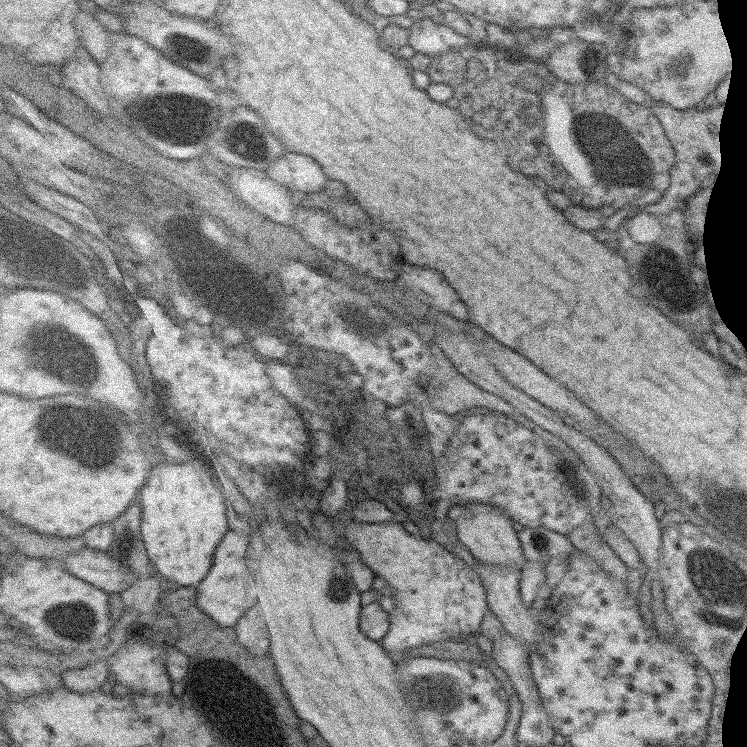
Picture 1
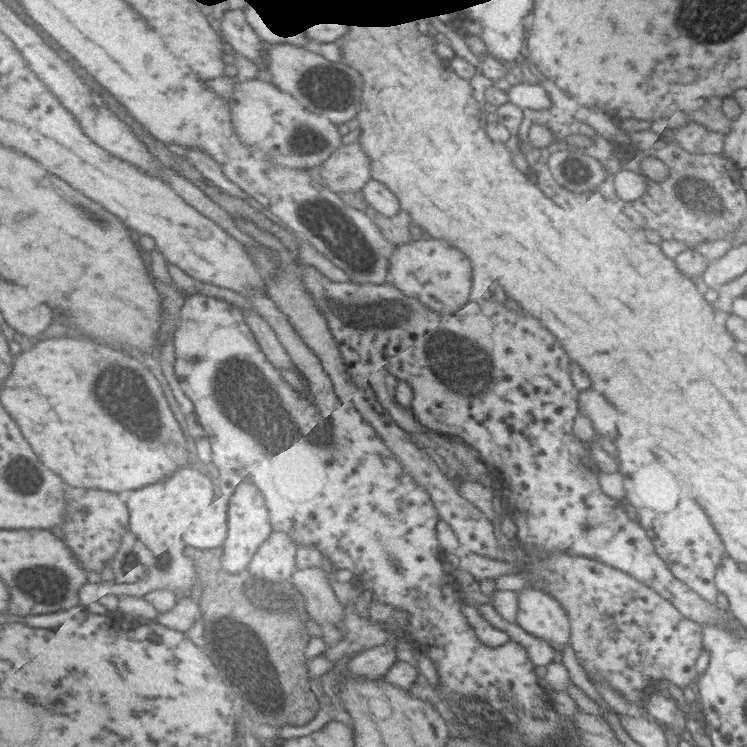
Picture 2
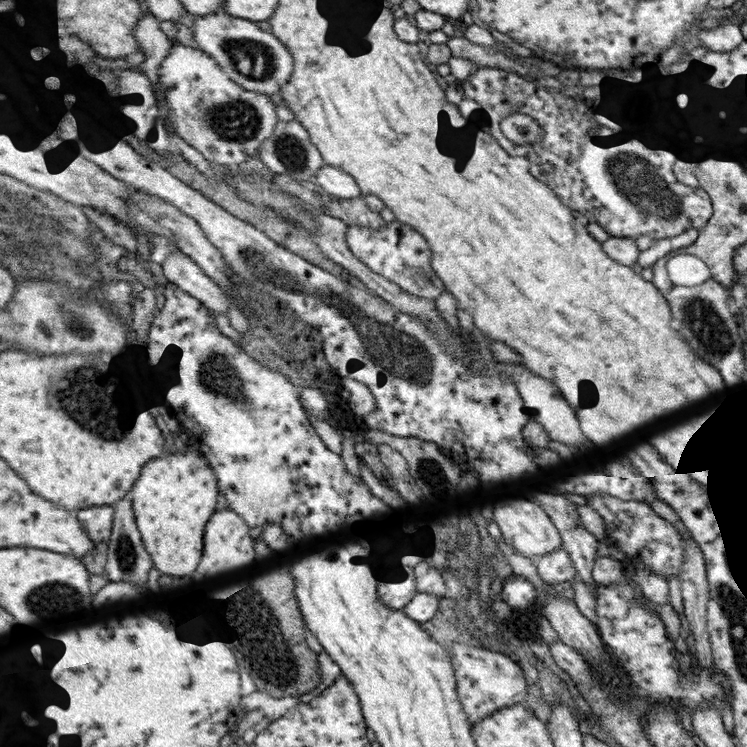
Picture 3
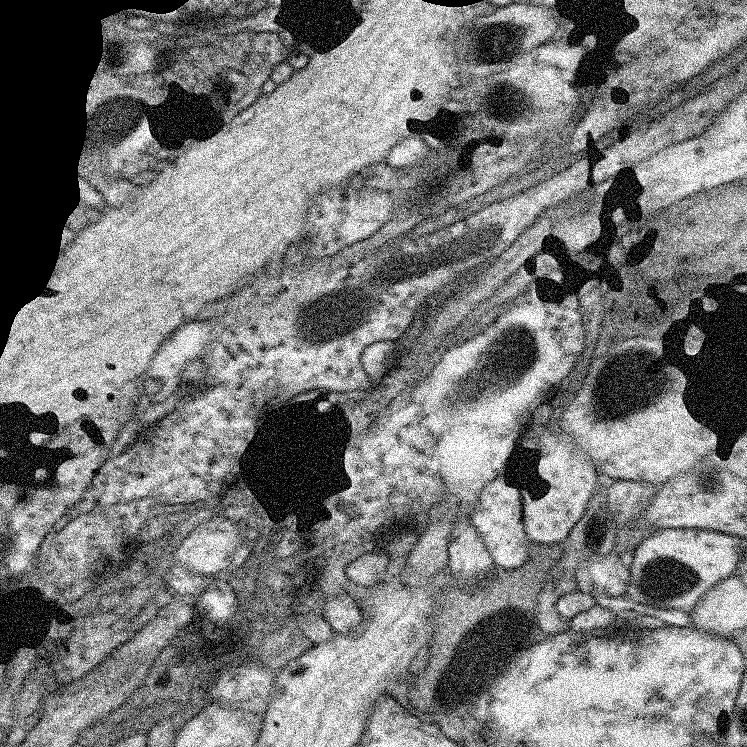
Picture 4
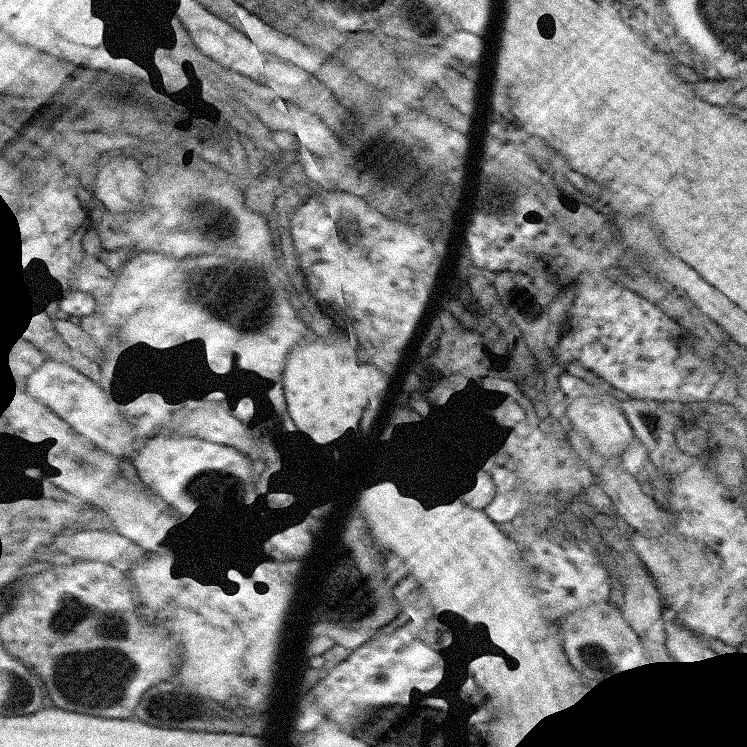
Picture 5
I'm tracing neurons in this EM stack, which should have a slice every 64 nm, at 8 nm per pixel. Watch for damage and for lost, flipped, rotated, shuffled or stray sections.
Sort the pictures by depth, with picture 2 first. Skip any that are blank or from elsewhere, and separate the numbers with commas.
2, 4, 3, 5, 1

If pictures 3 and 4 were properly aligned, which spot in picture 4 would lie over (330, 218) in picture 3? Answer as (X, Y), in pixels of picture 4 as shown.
(415, 189)

